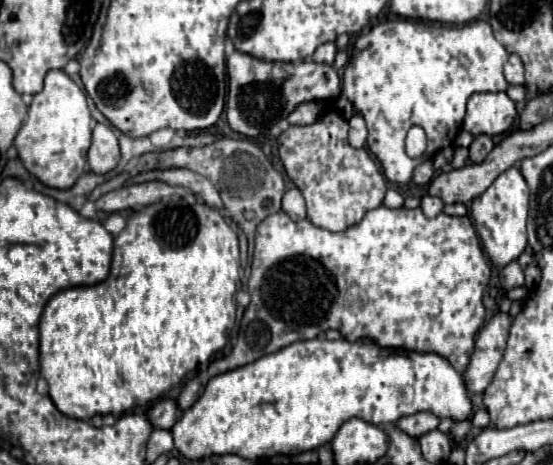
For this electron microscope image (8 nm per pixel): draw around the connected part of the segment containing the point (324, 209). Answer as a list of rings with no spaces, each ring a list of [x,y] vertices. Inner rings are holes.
[[[327,111],[315,123],[305,127],[291,125],[277,137],[283,167],[307,201],[307,219],[329,231],[345,231],[357,225],[367,211],[383,203],[387,191],[385,179],[367,149],[351,147],[347,131],[347,119],[339,111]],[[297,165],[301,165],[301,171],[295,171]]]

